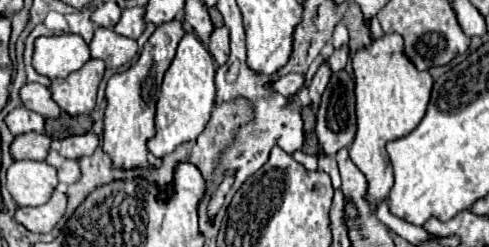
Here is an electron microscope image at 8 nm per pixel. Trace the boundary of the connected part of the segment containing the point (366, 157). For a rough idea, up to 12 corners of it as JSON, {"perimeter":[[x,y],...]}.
{"perimeter":[[386,34],[354,56],[348,148],[372,208],[388,200],[386,142],[426,114],[432,76]]}

